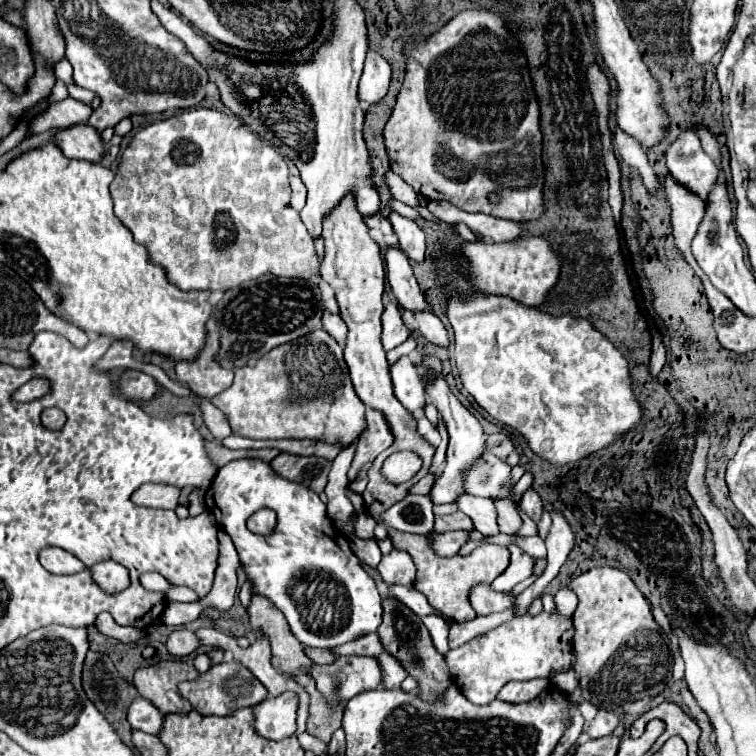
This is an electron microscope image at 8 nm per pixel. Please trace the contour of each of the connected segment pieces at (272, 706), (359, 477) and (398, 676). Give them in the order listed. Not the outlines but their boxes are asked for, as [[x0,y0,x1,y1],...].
[[255,691,297,741],[349,407,393,495],[377,653,407,689]]

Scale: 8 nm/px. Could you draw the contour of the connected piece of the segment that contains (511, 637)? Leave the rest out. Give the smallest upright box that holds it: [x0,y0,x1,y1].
[445,613,574,705]

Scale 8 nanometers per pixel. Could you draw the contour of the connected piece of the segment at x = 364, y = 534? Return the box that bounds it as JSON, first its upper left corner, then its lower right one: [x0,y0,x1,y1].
[355,511,375,539]

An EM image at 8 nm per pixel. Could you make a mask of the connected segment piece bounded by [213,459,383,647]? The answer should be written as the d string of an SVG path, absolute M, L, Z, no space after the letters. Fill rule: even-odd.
M235 459L235 461L229 461L227 465L223 465L221 469L219 469L219 473L217 473L217 477L215 477L215 481L213 481L213 503L215 503L215 519L217 519L217 525L221 525L225 531L229 531L229 535L231 535L231 539L233 539L233 543L235 543L235 547L237 547L237 553L239 553L239 557L241 557L241 563L243 563L243 567L245 567L245 575L247 575L247 581L251 581L253 583L253 593L261 593L265 599L271 599L271 603L285 615L285 619L289 621L289 625L291 625L291 631L293 631L293 635L303 643L303 645L311 645L311 647L337 647L337 645L341 645L341 643L347 643L349 639L357 639L357 637L361 637L361 635L367 635L367 633L373 633L373 631L377 631L377 627L381 625L381 613L383 613L383 609L381 609L381 597L379 597L379 591L377 591L377 587L375 587L375 581L367 575L367 571L363 569L363 565L361 565L361 561L357 559L357 555L353 555L353 551L351 551L351 547L349 547L349 541L341 535L341 545L337 543L337 539L335 537L331 537L329 533L327 533L327 529L323 529L323 527L333 527L333 521L329 519L329 515L327 515L327 505L319 499L319 495L313 491L313 489L309 489L309 487L303 487L303 483L293 483L293 481L287 481L287 479L283 479L281 475L277 475L273 469L271 469L271 465L267 463L267 461L263 461L263 459ZM263 507L269 507L269 509L273 509L275 513L277 513L277 525L275 525L275 529L273 529L273 533L271 535L257 535L257 533L251 533L249 529L247 529L247 517L251 517L257 509L263 509ZM299 577L301 577L301 595L297 595L297 593L293 593L293 585L299 581ZM291 595L297 595L297 599L299 599L299 611L297 611L297 605L295 605L295 601L291 599Z

